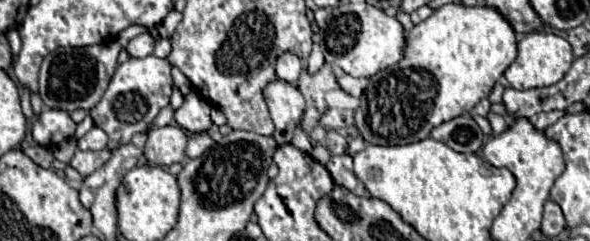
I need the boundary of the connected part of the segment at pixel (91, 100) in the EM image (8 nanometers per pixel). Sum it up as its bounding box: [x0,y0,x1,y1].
[38,25,160,113]

